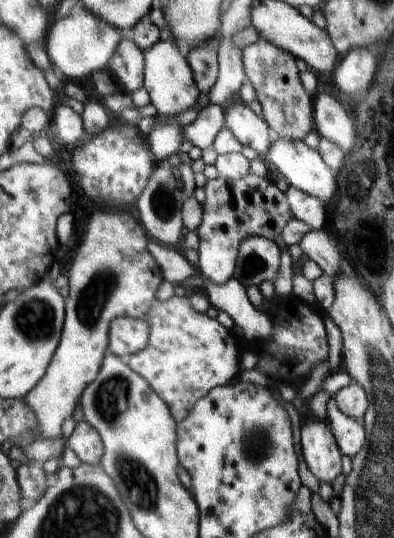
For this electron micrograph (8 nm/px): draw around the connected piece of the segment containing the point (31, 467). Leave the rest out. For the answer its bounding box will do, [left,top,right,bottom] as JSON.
[17,460,57,501]

